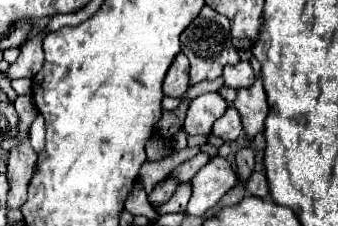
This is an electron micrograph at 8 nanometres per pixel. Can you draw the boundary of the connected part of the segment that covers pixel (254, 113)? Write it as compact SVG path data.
M255 57L251 58L250 64L256 75L256 83L248 89L238 89L238 99L234 101L234 107L242 115L244 133L248 135L248 139L254 139L258 133L264 131L264 117L268 115L268 103L264 101L261 65Z

